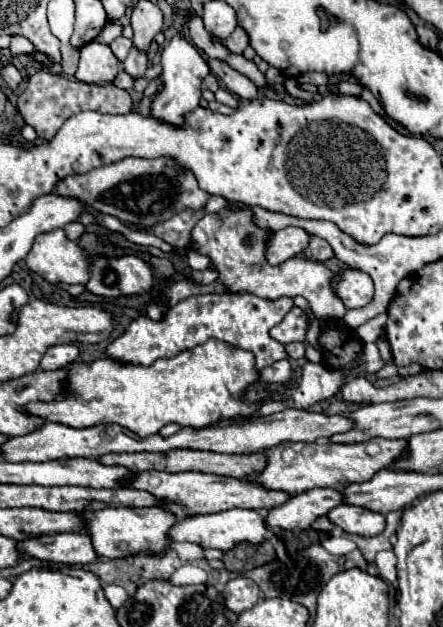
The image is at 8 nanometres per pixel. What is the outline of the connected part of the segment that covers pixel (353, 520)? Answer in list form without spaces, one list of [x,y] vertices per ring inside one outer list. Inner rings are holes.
[[[338,505],[328,513],[328,519],[338,527],[342,527],[346,533],[362,537],[372,537],[376,533],[382,533],[386,525],[386,517],[382,513],[360,509],[356,505]]]

